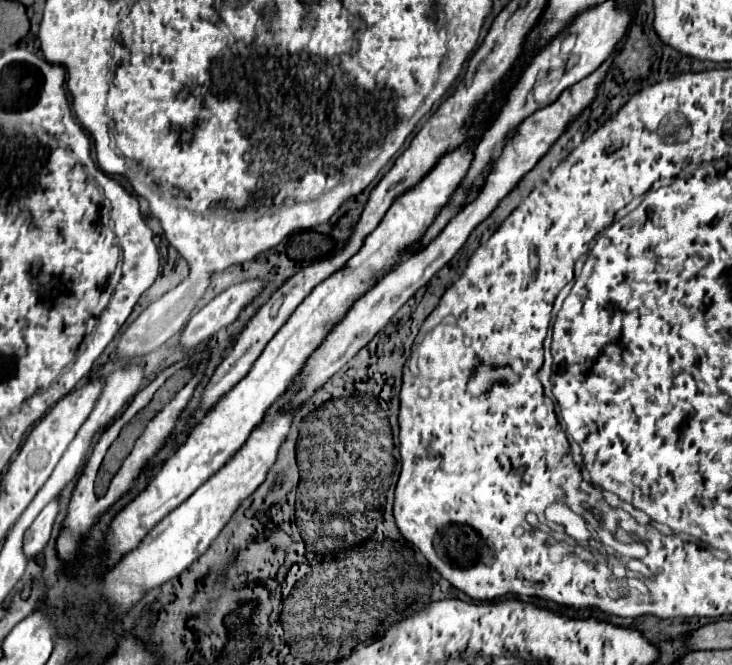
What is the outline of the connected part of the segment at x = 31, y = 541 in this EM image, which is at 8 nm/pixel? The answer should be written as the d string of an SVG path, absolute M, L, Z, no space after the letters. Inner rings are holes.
M56 497L54 501L50 501L50 505L46 505L40 511L36 521L28 527L28 531L24 535L24 553L28 559L34 559L46 547L50 533L52 533L54 519L58 515L58 507L60 507L60 499Z

